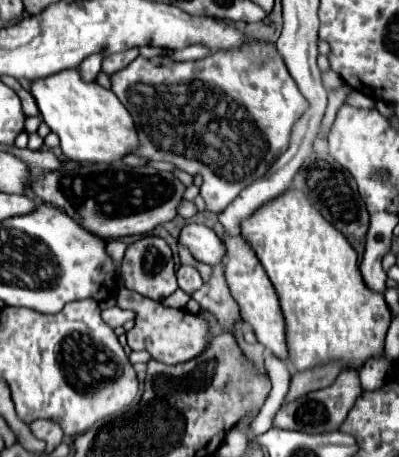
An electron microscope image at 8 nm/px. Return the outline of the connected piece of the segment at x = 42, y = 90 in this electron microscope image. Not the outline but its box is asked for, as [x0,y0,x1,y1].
[30,69,138,163]

